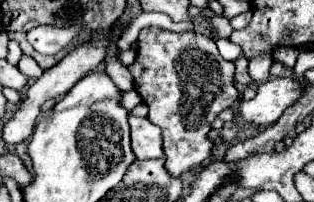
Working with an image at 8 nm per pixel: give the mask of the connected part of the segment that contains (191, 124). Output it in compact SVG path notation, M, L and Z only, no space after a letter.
M145 27L139 33L139 51L129 71L135 81L135 91L149 107L147 119L163 129L167 171L179 177L189 167L205 161L213 149L209 139L211 123L223 109L239 99L233 79L235 65L219 55L215 41L193 31L175 33L159 27Z

